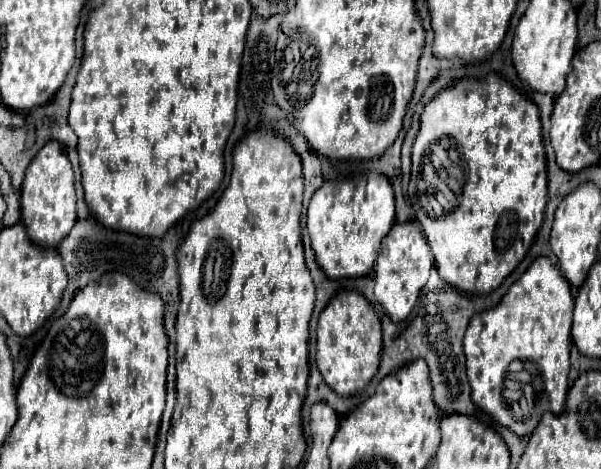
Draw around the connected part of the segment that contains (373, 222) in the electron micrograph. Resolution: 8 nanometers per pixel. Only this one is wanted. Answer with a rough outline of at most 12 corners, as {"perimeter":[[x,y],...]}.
{"perimeter":[[385,175],[325,181],[307,229],[329,279],[365,277],[395,223]]}

